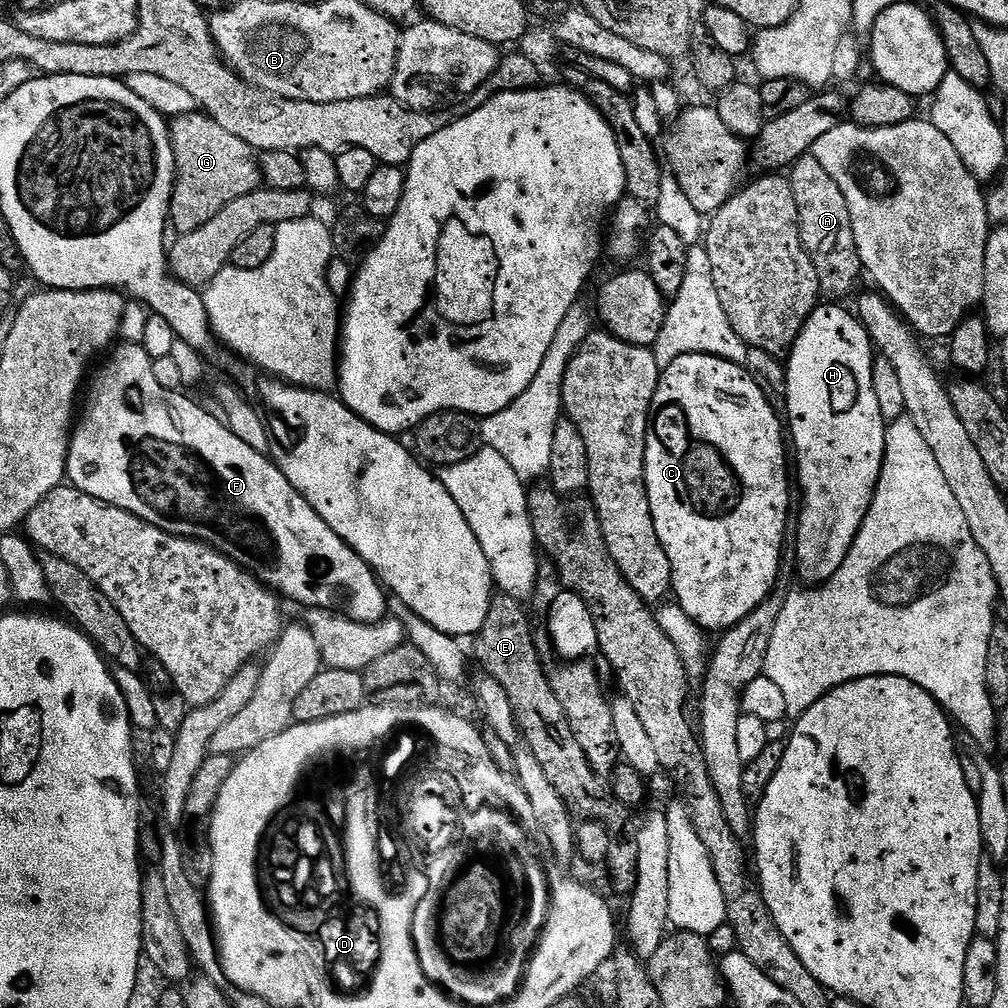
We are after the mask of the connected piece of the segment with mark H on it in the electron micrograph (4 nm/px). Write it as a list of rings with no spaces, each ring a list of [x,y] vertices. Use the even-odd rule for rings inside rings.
[[[821,303],[804,323],[796,345],[786,357],[786,428],[794,449],[794,472],[800,475],[798,488],[803,492],[796,575],[801,581],[804,579],[803,583],[808,586],[826,583],[838,572],[842,562],[846,562],[846,554],[850,554],[850,546],[860,533],[862,522],[870,510],[870,502],[884,465],[886,423],[879,410],[871,377],[874,361],[872,339],[859,319],[849,309],[848,312],[839,303]]]

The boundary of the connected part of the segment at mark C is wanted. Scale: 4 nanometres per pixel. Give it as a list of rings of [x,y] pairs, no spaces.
[[[692,353],[661,371],[648,415],[644,481],[658,542],[670,558],[671,595],[701,630],[725,633],[772,593],[786,534],[788,472],[790,476],[781,413],[766,402],[766,394],[758,390],[747,368],[717,356]]]

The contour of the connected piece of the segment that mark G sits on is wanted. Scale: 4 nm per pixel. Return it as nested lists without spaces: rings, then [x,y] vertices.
[[[197,110],[177,116],[171,121],[172,149],[176,159],[176,185],[172,187],[172,205],[168,208],[170,224],[177,233],[193,232],[198,226],[206,226],[218,210],[226,210],[230,202],[244,197],[246,194],[256,192],[262,186],[260,178],[260,162],[256,149],[242,142],[242,138],[230,134],[223,126],[218,126],[203,111]]]

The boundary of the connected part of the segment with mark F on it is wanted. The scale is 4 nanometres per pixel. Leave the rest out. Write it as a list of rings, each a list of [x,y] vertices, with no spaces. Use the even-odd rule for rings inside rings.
[[[124,342],[113,347],[107,359],[95,369],[95,372],[97,371],[96,381],[93,382],[92,389],[90,389],[91,384],[87,389],[87,392],[89,391],[88,405],[85,408],[83,405],[82,415],[75,425],[72,440],[68,444],[66,476],[71,487],[90,494],[96,500],[101,500],[103,504],[118,506],[122,510],[150,522],[150,526],[158,526],[162,531],[169,532],[172,536],[184,536],[188,540],[201,540],[203,544],[209,544],[214,551],[221,552],[226,558],[230,558],[239,568],[255,576],[269,592],[279,594],[285,601],[288,599],[293,600],[296,604],[305,604],[308,610],[327,610],[339,613],[359,624],[378,624],[385,619],[387,612],[384,611],[388,608],[389,597],[380,581],[377,580],[372,567],[353,548],[349,548],[342,537],[334,534],[334,530],[330,530],[328,523],[312,509],[310,502],[306,502],[304,495],[289,482],[286,474],[282,474],[280,467],[272,463],[265,453],[250,450],[250,446],[246,446],[246,442],[242,442],[242,438],[233,434],[219,415],[211,416],[206,409],[199,408],[190,397],[184,396],[183,391],[171,392],[158,386],[158,381],[154,379],[152,362],[153,360],[146,354],[143,343]]]

